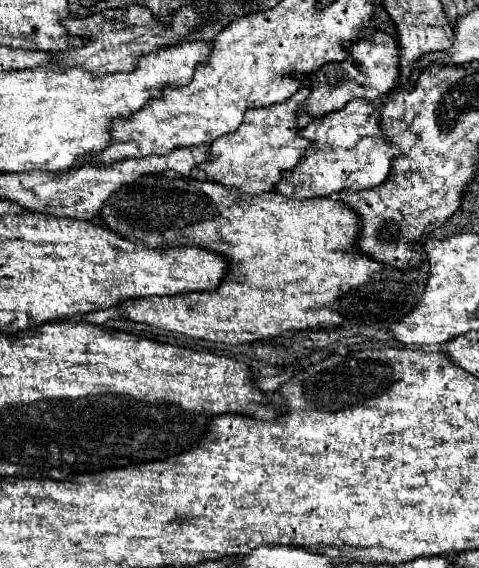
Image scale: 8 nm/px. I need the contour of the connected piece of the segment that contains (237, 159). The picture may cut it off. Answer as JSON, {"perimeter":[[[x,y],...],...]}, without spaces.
{"perimeter":[[[302,86],[290,100],[280,102],[276,106],[266,108],[252,108],[244,114],[242,126],[232,132],[224,134],[216,142],[212,142],[210,160],[202,162],[200,168],[212,176],[214,182],[220,182],[228,188],[242,188],[246,194],[262,194],[274,190],[274,182],[280,180],[284,170],[292,170],[296,162],[304,156],[304,148],[312,142],[300,136],[298,130],[298,108],[308,98],[310,88]]]}

